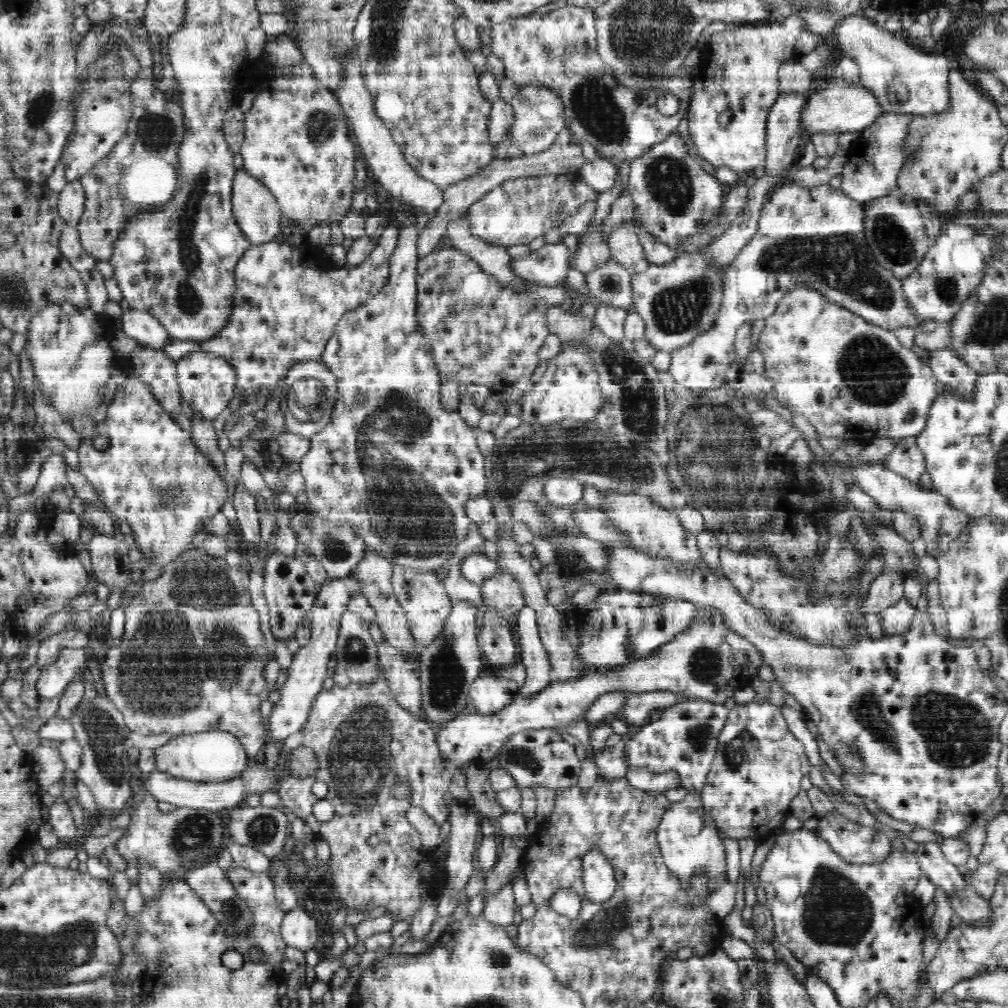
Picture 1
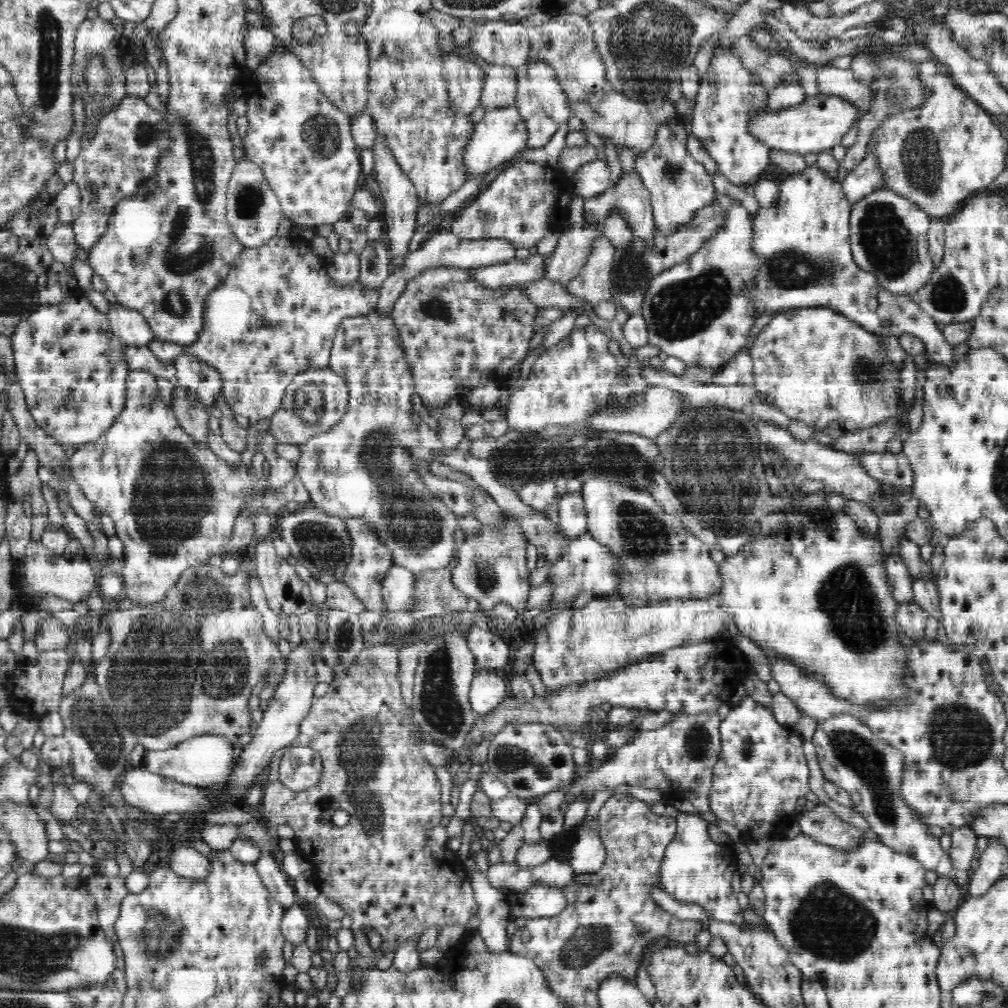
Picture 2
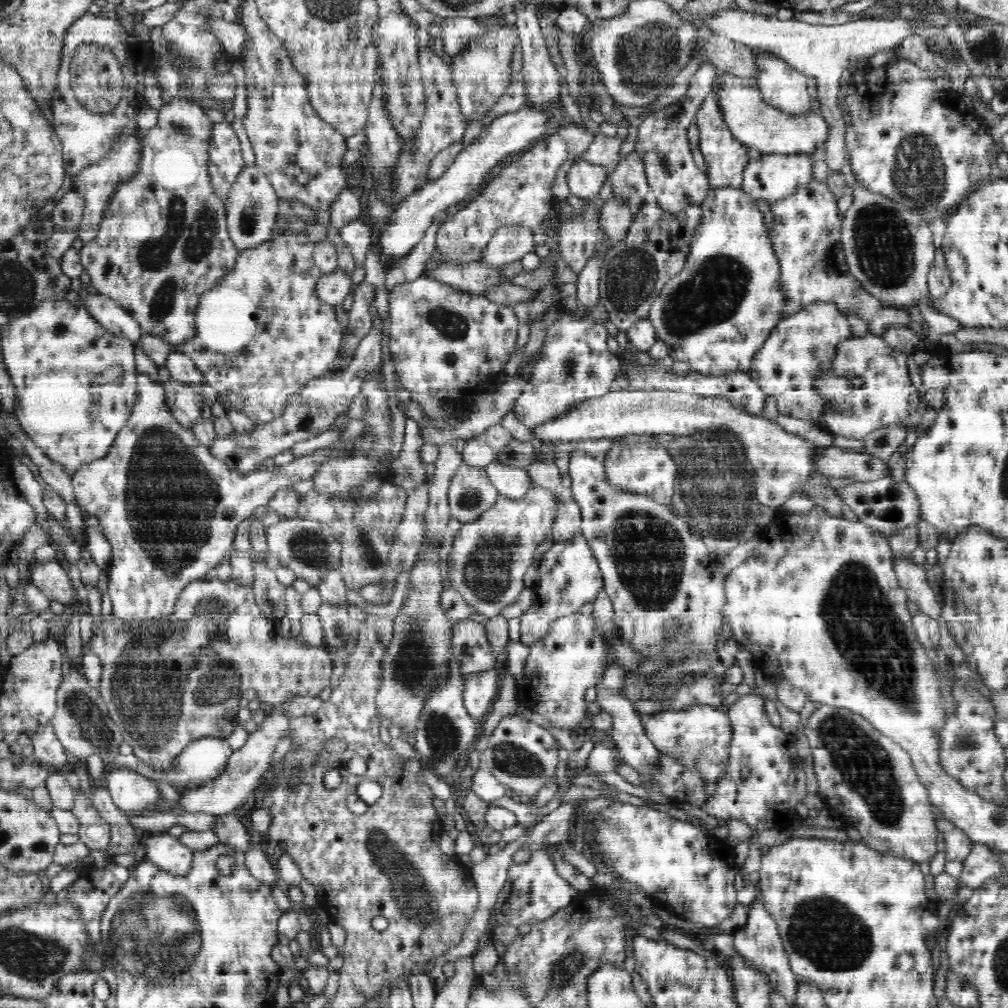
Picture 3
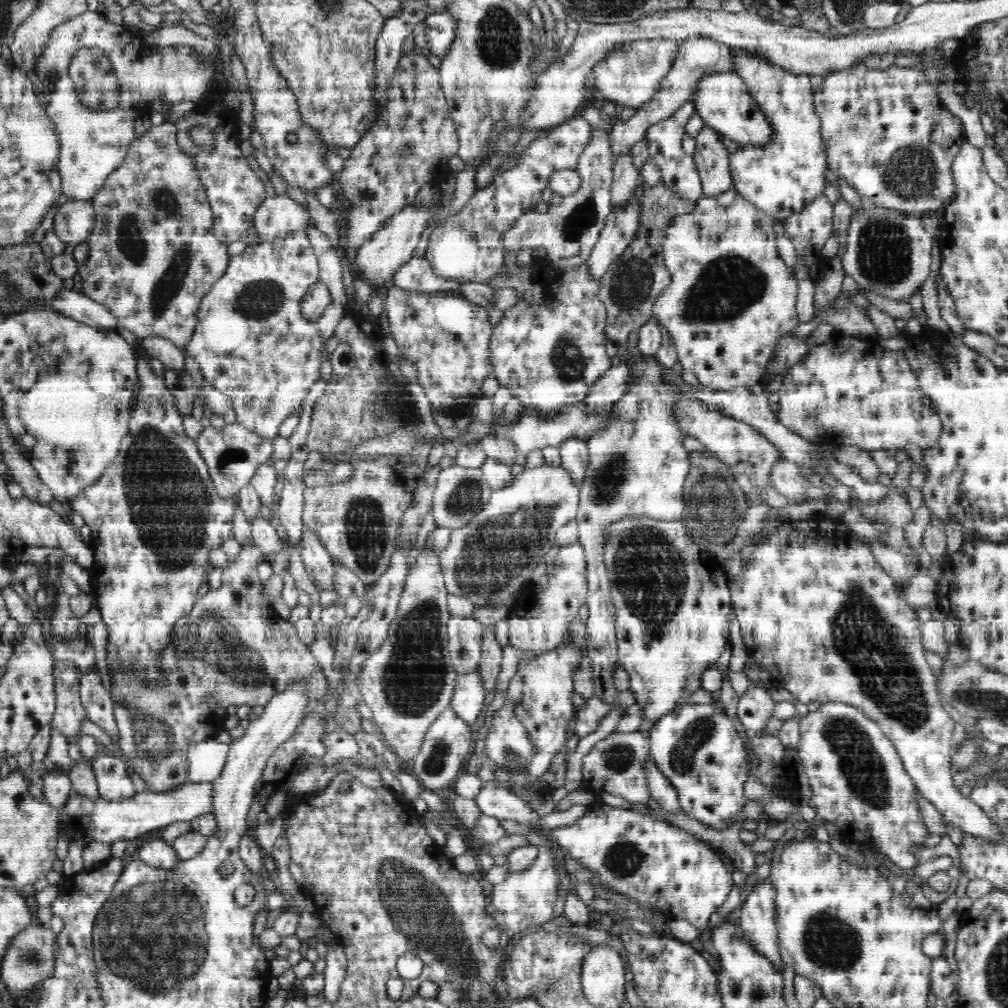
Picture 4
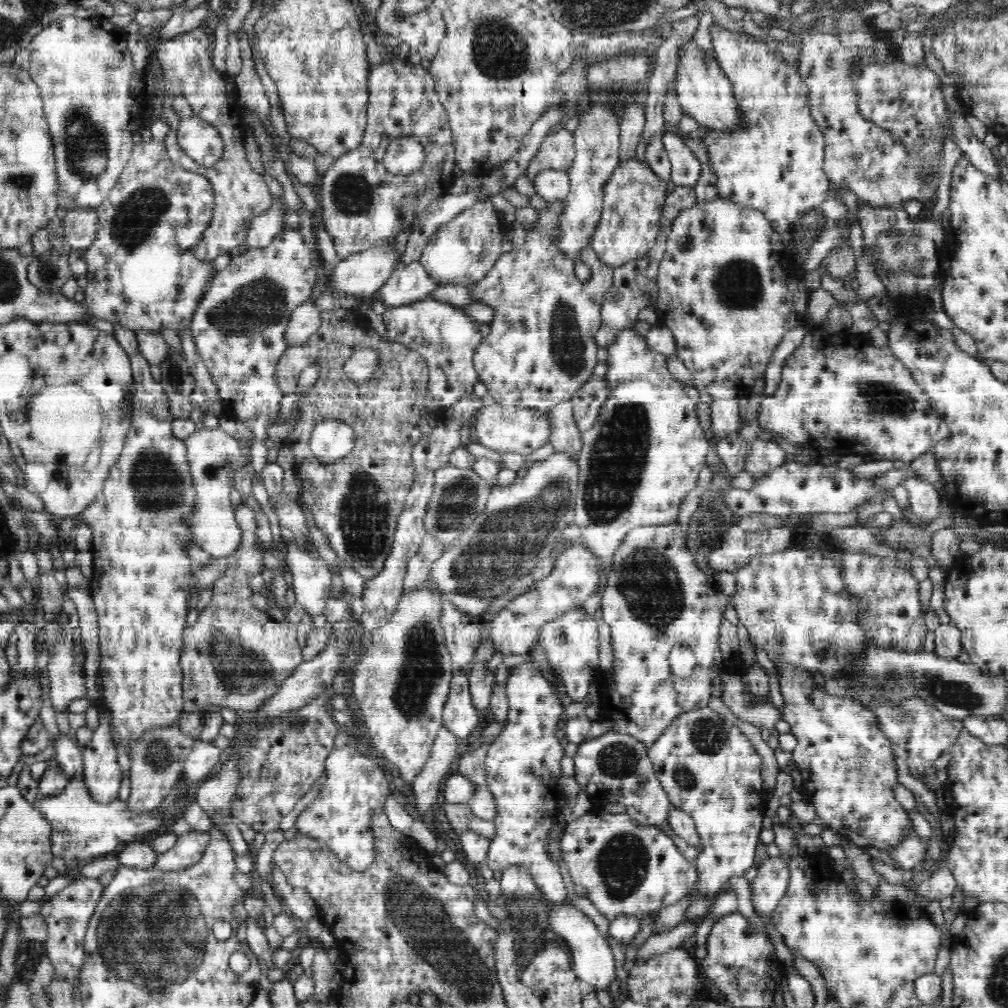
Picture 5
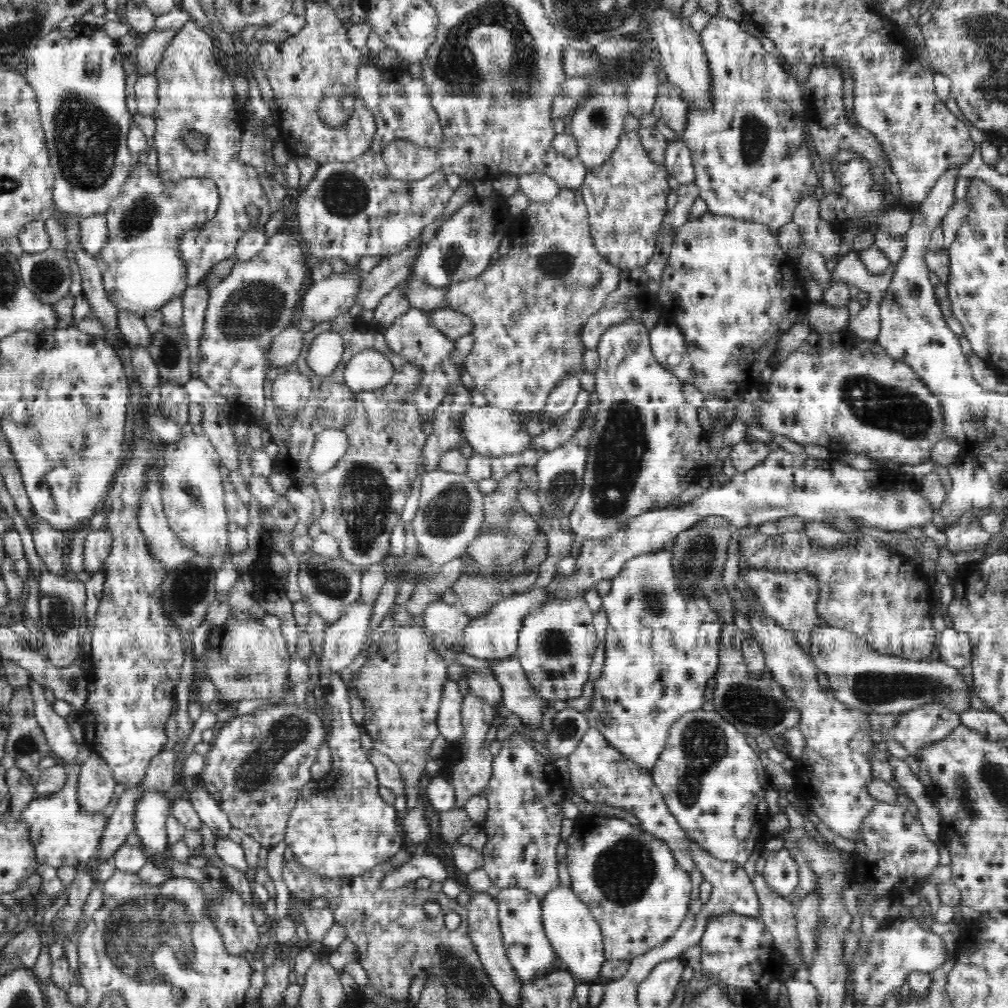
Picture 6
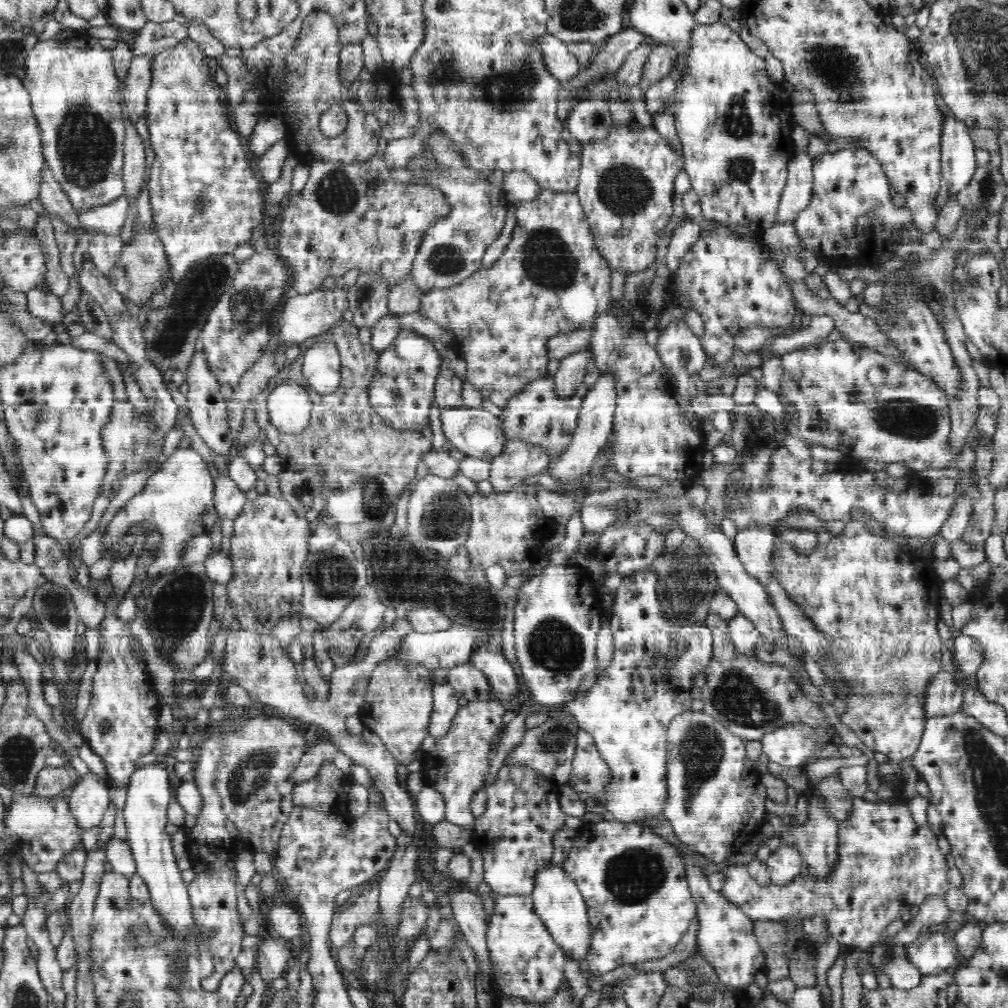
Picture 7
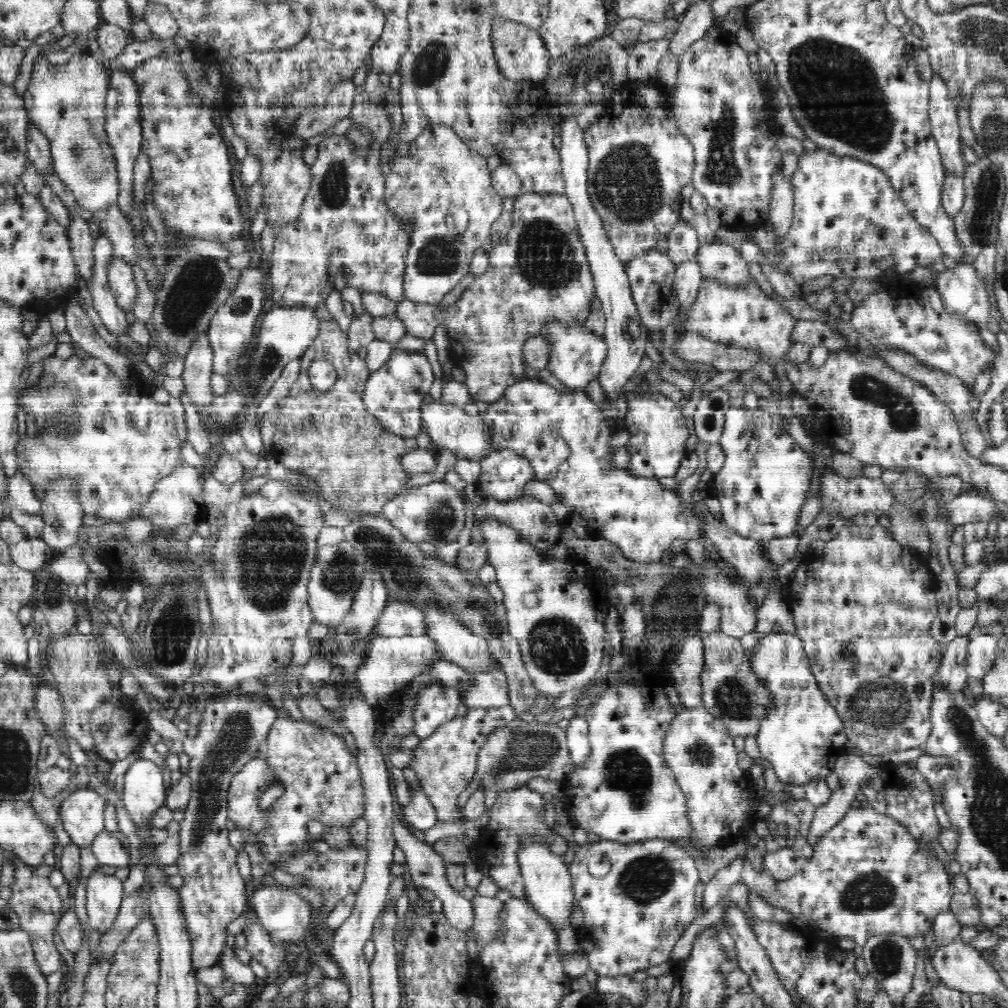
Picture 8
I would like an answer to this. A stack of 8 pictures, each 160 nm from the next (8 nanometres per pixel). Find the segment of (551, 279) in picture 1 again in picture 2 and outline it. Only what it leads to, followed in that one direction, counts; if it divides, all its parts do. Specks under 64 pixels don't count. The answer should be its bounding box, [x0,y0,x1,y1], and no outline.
[473,253,547,288]

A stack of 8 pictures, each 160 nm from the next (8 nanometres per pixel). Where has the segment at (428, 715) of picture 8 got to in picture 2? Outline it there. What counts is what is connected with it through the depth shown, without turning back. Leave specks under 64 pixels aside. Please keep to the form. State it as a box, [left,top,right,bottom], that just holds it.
[469,670,506,714]

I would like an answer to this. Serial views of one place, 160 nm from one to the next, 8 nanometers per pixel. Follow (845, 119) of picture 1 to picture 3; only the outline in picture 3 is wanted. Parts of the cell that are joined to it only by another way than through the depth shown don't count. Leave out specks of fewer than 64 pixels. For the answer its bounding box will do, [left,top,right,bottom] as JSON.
[718,73,829,154]

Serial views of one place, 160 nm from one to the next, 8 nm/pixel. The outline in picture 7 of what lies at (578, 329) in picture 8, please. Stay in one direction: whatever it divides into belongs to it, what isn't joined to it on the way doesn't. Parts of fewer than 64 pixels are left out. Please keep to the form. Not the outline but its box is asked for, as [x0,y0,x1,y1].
[553,348,595,398]

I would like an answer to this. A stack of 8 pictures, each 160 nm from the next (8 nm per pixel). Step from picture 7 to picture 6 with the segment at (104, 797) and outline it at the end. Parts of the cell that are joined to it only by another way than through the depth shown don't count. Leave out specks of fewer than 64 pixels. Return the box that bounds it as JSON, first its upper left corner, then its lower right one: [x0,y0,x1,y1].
[77,750,117,812]

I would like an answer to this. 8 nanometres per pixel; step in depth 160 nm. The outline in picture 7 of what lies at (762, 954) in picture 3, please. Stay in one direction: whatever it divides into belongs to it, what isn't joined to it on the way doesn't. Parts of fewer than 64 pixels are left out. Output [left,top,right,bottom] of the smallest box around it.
[763,845,803,884]

